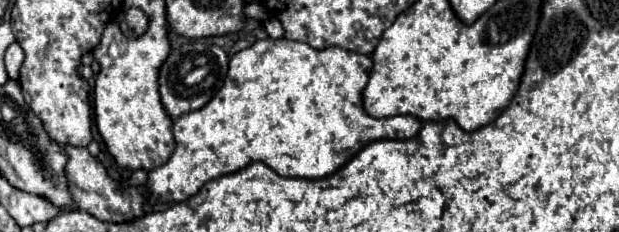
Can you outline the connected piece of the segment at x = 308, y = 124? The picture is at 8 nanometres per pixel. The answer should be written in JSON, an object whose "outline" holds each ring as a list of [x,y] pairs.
{"outline":[[[263,39],[263,41],[257,41],[253,43],[251,47],[235,53],[229,61],[229,73],[227,73],[227,79],[225,79],[225,85],[219,89],[219,93],[201,109],[197,111],[189,111],[185,115],[181,115],[175,125],[173,125],[173,135],[175,135],[175,151],[173,155],[169,157],[169,161],[161,167],[155,167],[147,173],[147,203],[149,205],[157,205],[157,203],[181,203],[181,201],[187,201],[189,197],[193,197],[201,185],[205,185],[207,181],[215,179],[215,177],[221,177],[221,175],[229,175],[229,173],[235,173],[243,167],[247,167],[249,163],[253,161],[261,161],[261,163],[267,163],[267,167],[271,167],[275,173],[279,173],[281,177],[303,177],[303,179],[321,179],[321,177],[327,177],[331,173],[335,173],[337,169],[341,169],[347,161],[351,161],[367,143],[371,141],[379,141],[379,139],[409,139],[409,137],[415,137],[417,131],[421,129],[421,121],[411,117],[411,115],[397,115],[397,117],[387,117],[387,119],[375,119],[375,117],[369,117],[363,109],[363,103],[361,103],[361,91],[365,89],[367,81],[369,81],[369,73],[371,73],[371,57],[369,55],[359,55],[359,53],[353,53],[353,51],[345,51],[341,47],[329,47],[329,49],[323,49],[323,51],[315,51],[311,49],[309,45],[305,43],[299,43],[299,41],[287,41],[287,39]]]}

